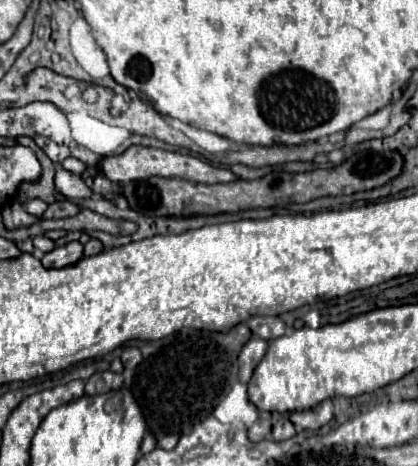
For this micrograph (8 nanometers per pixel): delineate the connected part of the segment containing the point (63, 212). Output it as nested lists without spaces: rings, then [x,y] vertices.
[[[56,201],[48,207],[48,211],[44,213],[46,219],[64,219],[64,217],[72,217],[78,213],[78,207],[70,201]]]

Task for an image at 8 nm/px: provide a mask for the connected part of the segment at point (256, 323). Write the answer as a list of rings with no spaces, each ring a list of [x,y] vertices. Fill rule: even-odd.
[[[250,317],[246,325],[250,327],[254,337],[262,337],[266,341],[284,335],[284,329],[286,329],[280,317]]]

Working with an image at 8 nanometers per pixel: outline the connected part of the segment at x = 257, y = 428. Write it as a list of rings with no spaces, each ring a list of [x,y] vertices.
[[[260,417],[250,429],[248,429],[248,437],[250,437],[250,441],[254,441],[254,443],[258,443],[258,441],[262,441],[262,439],[266,439],[268,435],[270,435],[270,421],[266,419],[266,417]]]

